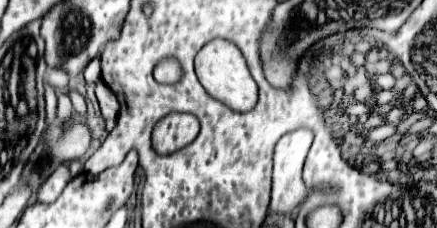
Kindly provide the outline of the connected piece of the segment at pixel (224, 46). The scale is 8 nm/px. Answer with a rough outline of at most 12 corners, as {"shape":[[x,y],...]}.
{"shape":[[214,39],[194,59],[200,85],[246,113],[258,87],[238,47]]}

